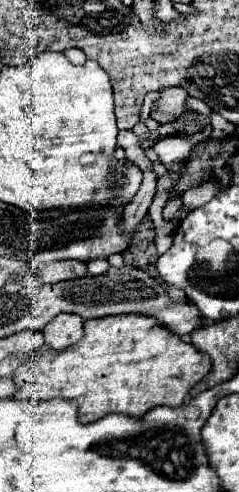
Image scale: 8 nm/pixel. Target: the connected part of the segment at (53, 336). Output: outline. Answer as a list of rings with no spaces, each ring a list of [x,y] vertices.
[[[61,313],[55,321],[45,325],[43,335],[51,349],[65,349],[83,337],[83,319],[73,313]]]

